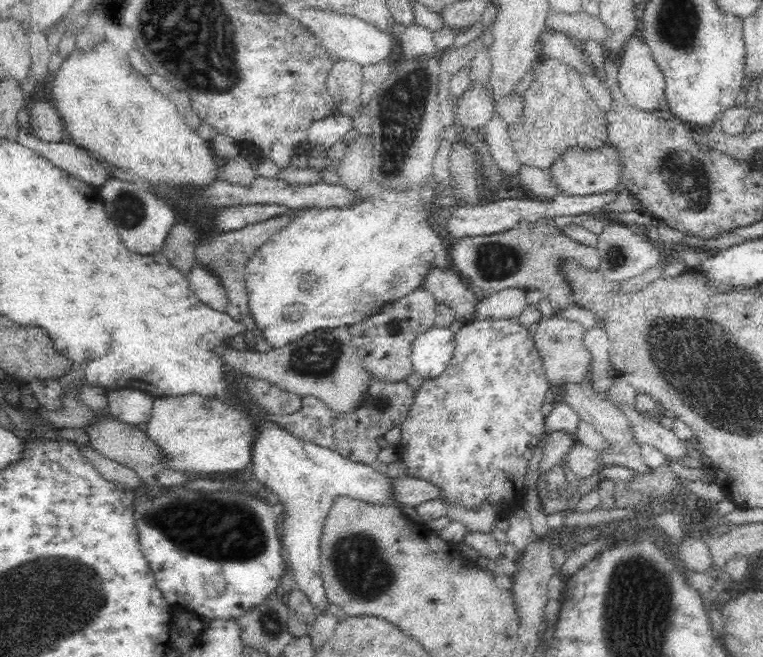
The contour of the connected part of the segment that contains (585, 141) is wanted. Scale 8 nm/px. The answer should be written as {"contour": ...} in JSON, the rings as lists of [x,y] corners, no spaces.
{"contour":[[[550,57],[534,58],[532,66],[527,69],[533,75],[533,81],[523,95],[522,122],[507,125],[507,131],[514,147],[514,153],[521,164],[547,170],[550,162],[564,154],[566,148],[600,148],[607,142],[608,121],[606,110],[596,105],[582,83],[582,73],[574,67]]]}

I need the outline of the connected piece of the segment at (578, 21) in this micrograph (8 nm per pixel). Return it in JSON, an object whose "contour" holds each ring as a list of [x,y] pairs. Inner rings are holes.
{"contour":[[[584,10],[580,11],[580,14],[552,11],[548,15],[546,25],[549,30],[568,35],[576,41],[594,40],[601,46],[610,34],[608,27],[599,17],[592,17]]]}

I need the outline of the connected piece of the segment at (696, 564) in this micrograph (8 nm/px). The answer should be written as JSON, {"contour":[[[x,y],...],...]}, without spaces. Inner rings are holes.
{"contour":[[[684,537],[679,540],[676,557],[688,573],[708,572],[714,568],[710,549],[701,538]]]}

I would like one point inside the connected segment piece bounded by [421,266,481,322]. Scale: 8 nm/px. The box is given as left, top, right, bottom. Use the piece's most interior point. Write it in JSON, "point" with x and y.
{"point":[446,286]}

